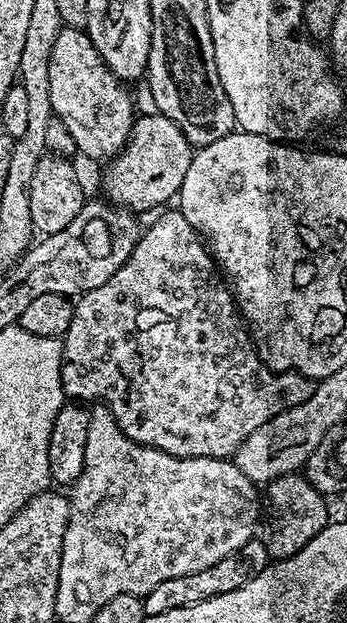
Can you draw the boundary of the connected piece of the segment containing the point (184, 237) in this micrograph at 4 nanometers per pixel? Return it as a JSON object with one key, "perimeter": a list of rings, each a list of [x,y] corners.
{"perimeter":[[[165,208],[157,216],[146,230],[144,227],[140,231],[135,248],[123,268],[119,268],[119,272],[115,272],[115,276],[111,276],[107,284],[102,284],[100,288],[76,299],[71,324],[63,335],[61,344],[61,387],[65,390],[66,399],[76,400],[81,404],[103,404],[111,412],[111,416],[115,416],[115,424],[119,424],[122,432],[139,444],[180,458],[232,459],[239,444],[243,444],[243,440],[247,440],[247,436],[251,436],[255,428],[263,428],[263,424],[279,416],[279,412],[287,412],[303,404],[303,400],[311,400],[315,382],[301,374],[275,371],[257,355],[257,348],[253,345],[253,339],[237,309],[237,303],[233,301],[233,295],[223,281],[219,267],[201,235],[195,228],[191,228],[191,224],[187,224],[187,216],[183,216],[180,209]]]}

